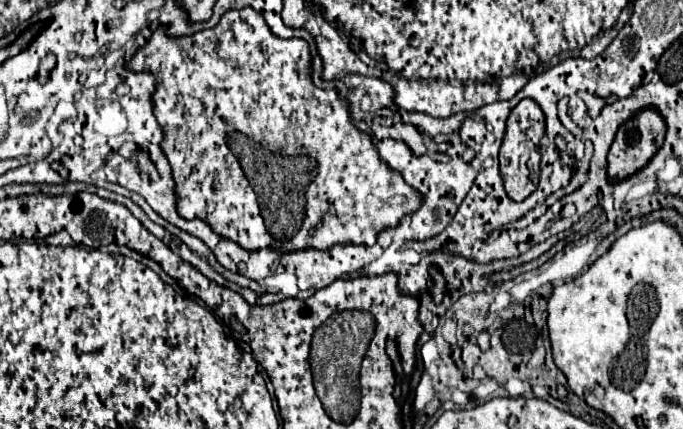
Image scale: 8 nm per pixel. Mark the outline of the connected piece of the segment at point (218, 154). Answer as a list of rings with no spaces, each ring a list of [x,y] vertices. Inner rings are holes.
[[[253,9],[227,11],[213,29],[199,31],[191,37],[173,39],[167,37],[163,29],[155,29],[147,43],[137,49],[127,67],[131,71],[151,71],[157,77],[153,111],[165,131],[163,151],[173,169],[173,179],[177,185],[177,209],[181,217],[203,217],[203,221],[207,221],[211,229],[215,229],[215,233],[239,243],[247,251],[275,247],[287,253],[305,247],[327,249],[327,245],[333,243],[373,245],[381,229],[397,225],[399,217],[419,207],[417,191],[411,191],[403,177],[399,177],[399,173],[393,173],[377,157],[371,137],[353,127],[347,101],[343,101],[337,91],[317,89],[311,83],[309,63],[311,57],[307,41],[275,37],[271,29],[267,29],[263,17],[259,17],[259,13],[255,13]],[[231,131],[245,133],[247,137],[263,143],[263,147],[267,147],[269,151],[279,151],[291,156],[307,155],[315,161],[315,177],[309,184],[309,197],[306,197],[306,215],[303,201],[303,213],[299,213],[299,221],[295,221],[295,225],[275,225],[275,229],[271,229],[271,221],[267,221],[267,217],[259,217],[259,207],[263,215],[263,205],[257,205],[257,197],[247,183],[237,157],[225,143],[225,135]],[[329,207],[335,215],[339,215],[341,225],[339,229],[329,231],[333,233],[331,239],[323,233],[317,233],[319,229],[315,229],[327,215]]]

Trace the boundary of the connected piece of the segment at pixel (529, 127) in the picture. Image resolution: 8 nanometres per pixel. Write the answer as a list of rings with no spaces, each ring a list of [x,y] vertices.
[[[523,99],[507,119],[507,131],[503,137],[503,145],[499,151],[499,169],[501,179],[505,183],[505,191],[513,201],[523,201],[529,197],[539,183],[539,141],[545,135],[545,117],[539,105],[533,99]]]

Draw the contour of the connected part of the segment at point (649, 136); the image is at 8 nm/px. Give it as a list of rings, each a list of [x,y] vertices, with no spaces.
[[[645,107],[641,109],[639,113],[635,113],[631,119],[627,119],[617,135],[615,135],[615,141],[611,145],[611,151],[609,151],[609,179],[615,179],[615,181],[621,181],[633,173],[637,173],[641,167],[645,167],[651,157],[657,153],[657,149],[663,145],[663,139],[665,139],[665,131],[667,131],[667,125],[665,125],[665,119],[661,117],[661,113],[655,109],[655,107]]]

